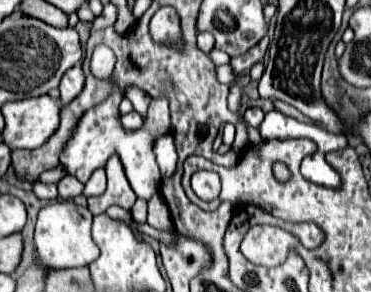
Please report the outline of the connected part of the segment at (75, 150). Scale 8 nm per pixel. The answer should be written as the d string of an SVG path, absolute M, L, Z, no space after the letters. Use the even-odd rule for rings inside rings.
M115 91L107 101L89 109L81 117L79 125L73 131L73 137L69 139L69 143L61 155L61 163L67 167L69 175L77 177L81 183L87 183L91 173L99 167L105 167L107 159L113 153L117 153L121 157L123 167L125 167L131 189L135 191L137 197L149 201L157 193L157 187L161 181L161 173L159 173L159 165L155 161L153 145L155 145L155 139L159 135L169 133L169 127L171 127L171 123L169 123L169 101L167 101L167 97L152 98L147 110L147 123L137 131L125 131L121 127L119 103L121 103L121 97Z

